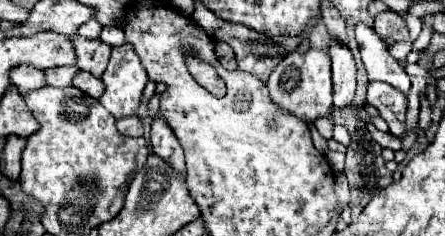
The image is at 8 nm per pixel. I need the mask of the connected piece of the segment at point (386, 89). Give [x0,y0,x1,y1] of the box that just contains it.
[368,81,406,137]

